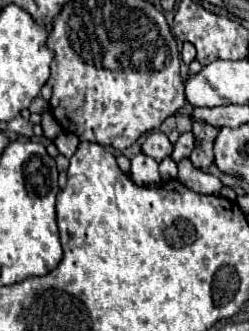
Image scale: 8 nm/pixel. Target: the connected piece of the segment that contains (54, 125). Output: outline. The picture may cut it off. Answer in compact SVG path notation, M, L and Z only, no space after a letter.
M45 111L42 113L41 126L44 130L44 135L49 139L54 141L56 137L63 131L60 124L50 111Z

